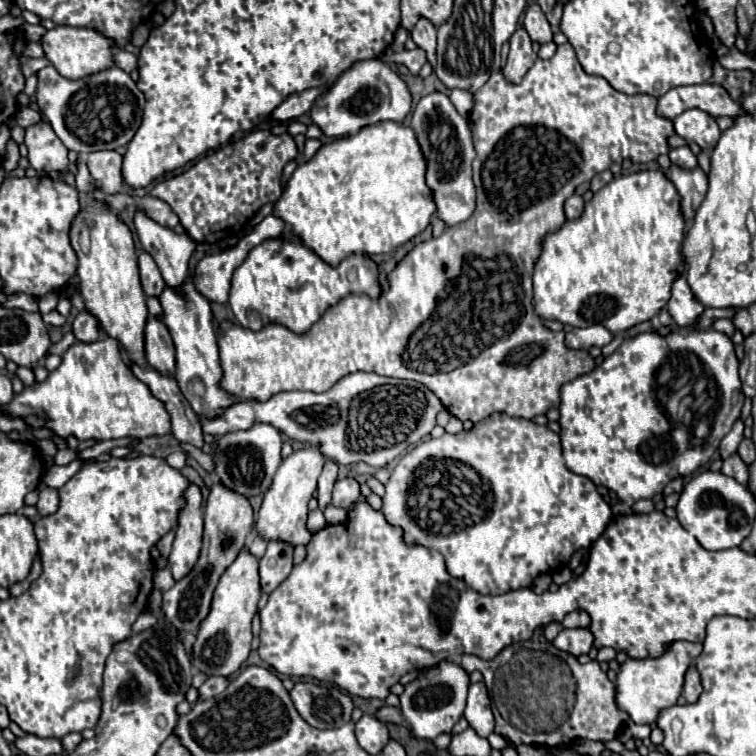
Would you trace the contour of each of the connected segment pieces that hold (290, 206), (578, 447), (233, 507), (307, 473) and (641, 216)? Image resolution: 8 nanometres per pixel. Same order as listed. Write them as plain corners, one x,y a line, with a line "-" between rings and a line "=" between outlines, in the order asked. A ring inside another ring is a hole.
383,121
363,127
357,135
341,137
321,145
305,163
297,165
283,195
273,205
273,215
291,227
293,235
315,251
325,263
337,267
351,253
391,253
405,241
419,235
435,211
431,191
425,183
425,159
411,127
=
693,329
689,333
679,333
673,331
669,335
657,335
657,333
639,333
637,337
625,337
625,341
619,345
619,349
615,353
611,353
609,357
605,357
605,361
601,365
597,365
591,373
585,373
581,377
577,377
575,381
569,381
561,387
561,403
559,403
559,425
561,425
561,447
563,447
563,459
565,465
577,473
577,475
585,475
589,477
595,485
603,485
611,491
617,493
619,504
613,507
613,515
630,514
631,507
635,501
639,499
651,499
653,495
661,493
663,487
677,479
677,477
689,477
693,475
693,471
697,467
701,467
703,463
707,463
711,459
711,455
717,451
721,437
731,429
731,425
739,419
745,395
741,391
741,381
739,381
739,361
735,357
733,351
733,343
725,333
719,333
715,329
=
215,483
211,487
211,495
205,507
205,531
199,559
195,567
189,571
189,575
179,579
169,591
163,593
161,609
177,629
197,633
199,623
209,613
213,589
221,579
221,573
225,573
225,569
237,559
237,553
241,553
241,549
245,547
245,539
251,531
253,531
253,509
249,499
241,497
239,493
233,493
231,489
225,489
225,485
221,483
=
305,447
301,451
291,453
277,469
273,477
273,485
265,491
261,509
257,513
255,531
265,541
285,541
293,547
307,545
311,533
307,529
307,503
317,489
317,479
321,475
325,457
317,447
=
637,171
637,173
629,173
629,175
621,175
621,177
613,179
601,191
597,191
589,203
585,203
585,211
579,219
573,219
573,221
567,219
559,231
545,235
541,255
535,263
535,273
533,273
535,313
541,319
561,321
563,325
573,325
573,327
589,327
589,325
599,323
599,325
605,325
611,333
627,331
633,325
639,325
643,321
653,319
661,311
661,307
667,305
667,301
671,297
671,285
673,285
675,277
679,275
679,267
683,265
683,255
679,253
679,247
681,247
683,237
685,237
683,229
685,229
685,221
683,221
683,215
679,209
679,193
677,193
675,185
661,171

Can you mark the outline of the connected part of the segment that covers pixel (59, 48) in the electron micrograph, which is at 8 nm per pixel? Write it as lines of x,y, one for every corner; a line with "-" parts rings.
57,25
55,29
49,29
41,37
41,47
45,51
45,57
51,61
51,65
59,71
59,75
67,79
83,79
87,75
113,67
113,51
115,51
113,41
93,29

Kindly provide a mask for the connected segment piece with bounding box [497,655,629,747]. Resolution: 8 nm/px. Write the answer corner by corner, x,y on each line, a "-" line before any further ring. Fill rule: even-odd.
570,655
567,659
569,666
571,661
571,667
573,665
583,665
583,687
575,689
577,691
577,701
575,701
575,709
569,717
567,723
563,723
557,731
553,733
537,733
537,735
527,735
523,731
497,731
499,735
505,735
515,743
515,745
543,745
543,747
559,747
559,745
569,745
573,743
575,739
593,739
593,741
611,741
619,735
621,727
627,723
629,715
623,713
617,705
615,705
615,685
607,679
607,675
601,671
599,663
597,661
589,661
586,664
581,664
578,659

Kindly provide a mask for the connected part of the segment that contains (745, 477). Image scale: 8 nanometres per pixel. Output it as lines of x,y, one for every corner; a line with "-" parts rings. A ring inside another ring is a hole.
731,455
723,461
723,467
721,467
721,473
727,475
727,477
733,477
737,483
741,485
747,485
749,481
749,471
747,471
747,465
741,461
739,455

